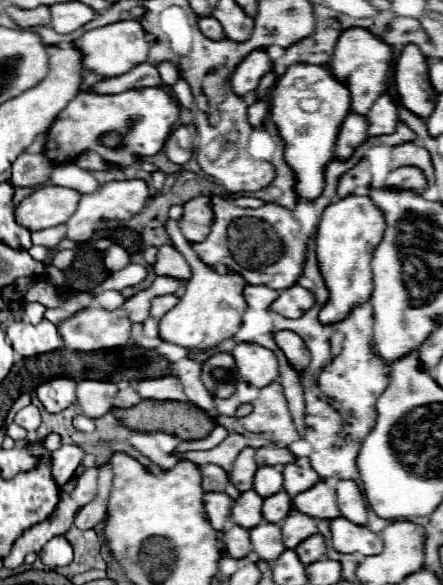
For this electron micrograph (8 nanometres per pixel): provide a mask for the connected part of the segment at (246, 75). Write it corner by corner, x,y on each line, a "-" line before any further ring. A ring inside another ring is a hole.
257,49
257,51
249,53
231,77
233,93
239,95
239,97
245,97
245,95
253,93
257,89
261,77
267,75
269,71
271,71
271,59
265,51

